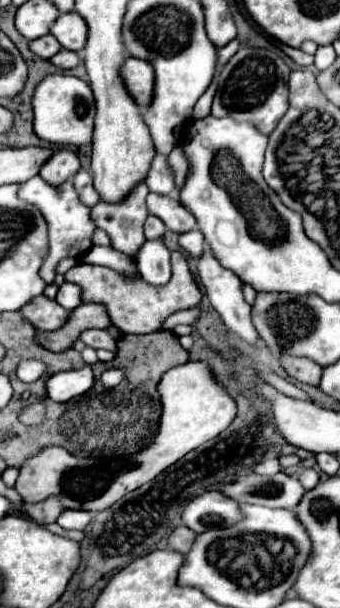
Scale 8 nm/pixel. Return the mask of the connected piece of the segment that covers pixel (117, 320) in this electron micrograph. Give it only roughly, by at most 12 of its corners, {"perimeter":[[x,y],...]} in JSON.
{"perimeter":[[186,256],[152,286],[106,266],[78,264],[66,280],[104,304],[110,336],[158,332],[202,292]]}

